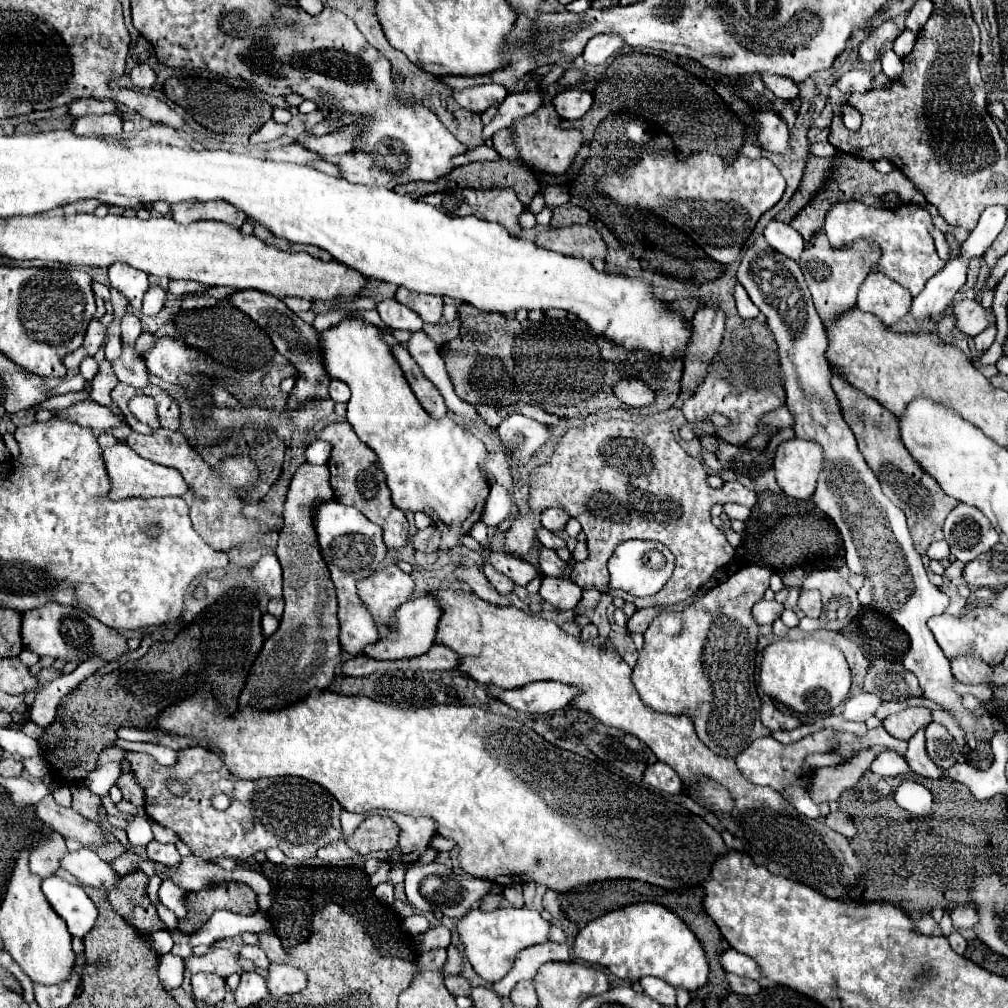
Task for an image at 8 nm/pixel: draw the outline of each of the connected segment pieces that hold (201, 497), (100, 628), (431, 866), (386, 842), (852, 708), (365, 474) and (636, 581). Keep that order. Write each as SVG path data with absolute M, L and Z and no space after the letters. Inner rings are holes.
M163 427L153 429L151 435L141 435L141 433L133 431L127 439L127 445L133 451L137 451L141 457L145 457L153 463L159 463L159 465L175 467L183 475L183 479L189 483L189 489L193 489L197 495L195 503L191 505L193 527L213 549L229 551L235 545L257 539L261 535L257 523L253 519L245 519L241 515L241 509L245 507L245 503L241 503L241 499L237 499L237 495L233 495L233 491L237 491L237 487L249 487L249 483L253 483L253 475L257 475L257 469L253 467L253 463L249 463L249 459L231 457L231 459L225 459L219 469L213 469L189 447L185 437L181 435L181 431L171 431L171 429L163 429Z
M45 603L37 609L25 611L21 615L21 635L23 635L23 645L33 653L41 657L53 655L55 659L65 659L69 663L81 663L93 655L101 655L107 661L115 661L119 655L127 653L127 639L123 639L113 629L87 615L83 609L71 605Z
M411 863L407 873L405 873L405 893L407 893L407 901L419 909L419 911L431 911L431 903L421 895L419 885L425 877L429 875L439 875L439 877L449 877L451 871L445 865L437 865L437 863Z
M371 815L361 827L349 837L349 847L359 855L369 855L373 851L391 851L399 843L399 827L389 817Z
M859 693L851 697L843 709L843 717L849 721L867 721L883 701L871 693Z
M337 421L327 425L317 433L317 439L323 439L331 443L331 457L329 457L329 469L331 469L331 487L335 493L335 499L343 505L351 505L359 509L367 519L377 523L383 529L383 541L387 549L399 551L409 537L409 521L401 509L397 509L391 501L389 487L385 483L385 473L379 465L379 459L373 449L369 449L365 443L359 441L357 433L347 421Z
M629 539L619 543L609 559L609 587L623 589L635 597L649 597L663 589L673 569L675 569L675 557L665 545L661 545L659 541ZM645 549L661 551L667 559L665 567L659 571L647 569L641 561Z

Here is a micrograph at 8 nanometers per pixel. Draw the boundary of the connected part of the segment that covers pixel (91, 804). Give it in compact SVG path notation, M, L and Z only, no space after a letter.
M73 783L71 785L71 793L73 793L73 809L77 809L79 813L83 813L87 819L99 821L97 819L97 807L101 803L99 795L91 793L87 785L83 783Z

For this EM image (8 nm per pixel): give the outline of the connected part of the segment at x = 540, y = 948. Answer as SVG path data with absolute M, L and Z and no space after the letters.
M547 941L547 943L537 943L535 947L523 949L521 955L515 957L509 973L493 985L495 993L501 997L507 997L513 985L517 985L523 979L531 979L537 973L537 969L547 961L571 961L567 945Z

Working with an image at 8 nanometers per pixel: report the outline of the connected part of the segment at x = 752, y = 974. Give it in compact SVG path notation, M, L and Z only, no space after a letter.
M727 949L719 957L719 961L721 961L721 965L723 965L723 969L727 973L735 973L739 977L749 977L749 979L759 979L761 977L761 971L759 971L757 963L751 957L743 955L743 953L735 951L735 949Z

